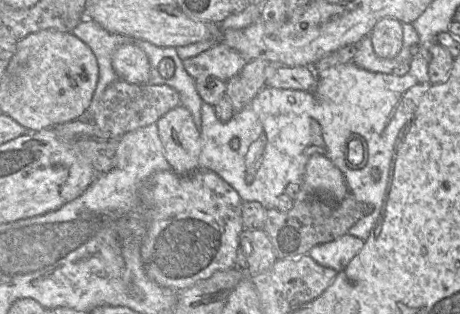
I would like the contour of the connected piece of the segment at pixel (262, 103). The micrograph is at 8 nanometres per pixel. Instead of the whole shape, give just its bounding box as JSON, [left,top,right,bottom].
[72,18,431,241]

